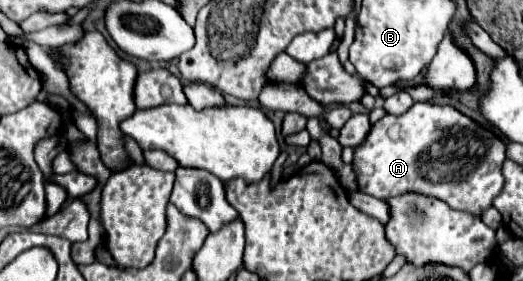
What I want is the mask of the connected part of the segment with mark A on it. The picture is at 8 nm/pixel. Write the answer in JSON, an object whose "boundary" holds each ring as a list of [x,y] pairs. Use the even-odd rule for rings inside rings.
{"boundary":[[[416,102],[408,112],[394,116],[384,114],[368,132],[366,140],[354,152],[354,172],[358,176],[360,192],[380,200],[402,196],[408,192],[424,194],[446,202],[450,208],[464,210],[472,216],[482,216],[492,206],[492,200],[504,188],[502,164],[506,160],[506,142],[490,128],[480,126],[448,104]]]}

